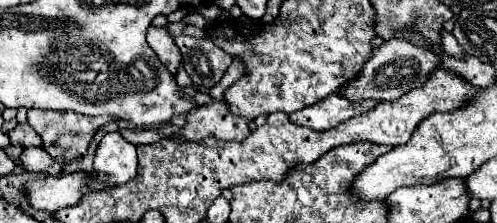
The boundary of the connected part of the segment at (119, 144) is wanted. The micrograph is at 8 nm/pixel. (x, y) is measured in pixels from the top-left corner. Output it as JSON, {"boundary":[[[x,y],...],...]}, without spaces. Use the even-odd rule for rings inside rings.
{"boundary":[[[119,131],[107,133],[93,159],[97,179],[107,187],[117,187],[131,181],[137,175],[135,145],[125,141]]]}

